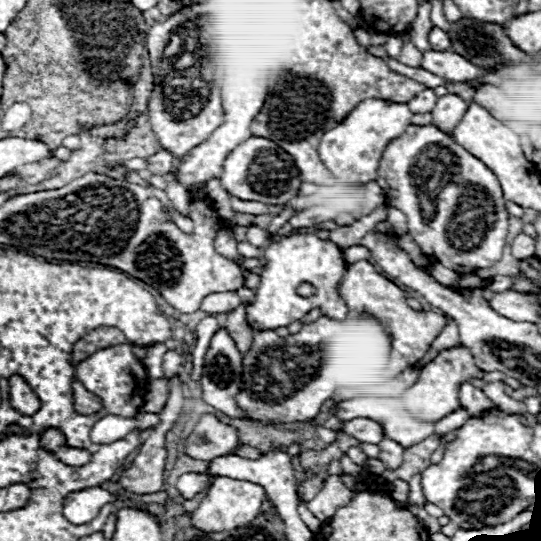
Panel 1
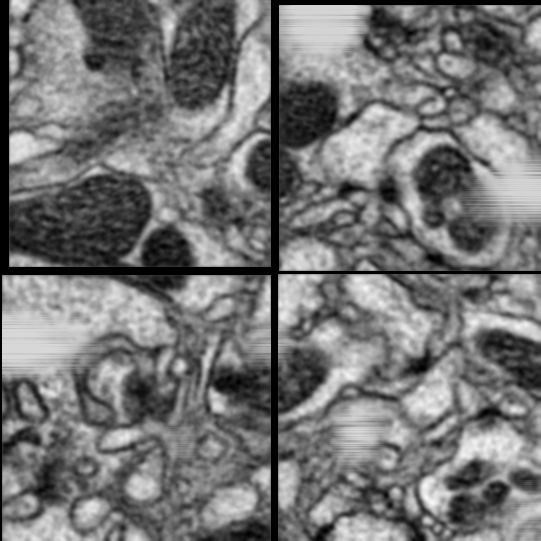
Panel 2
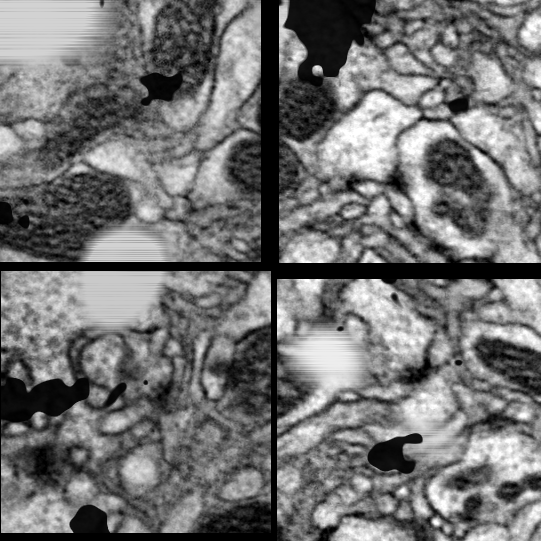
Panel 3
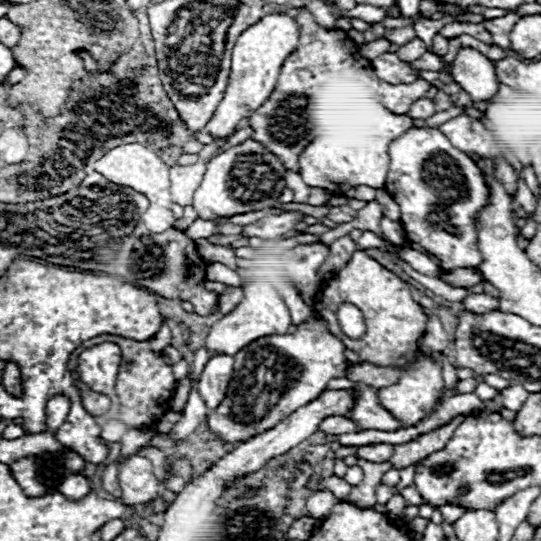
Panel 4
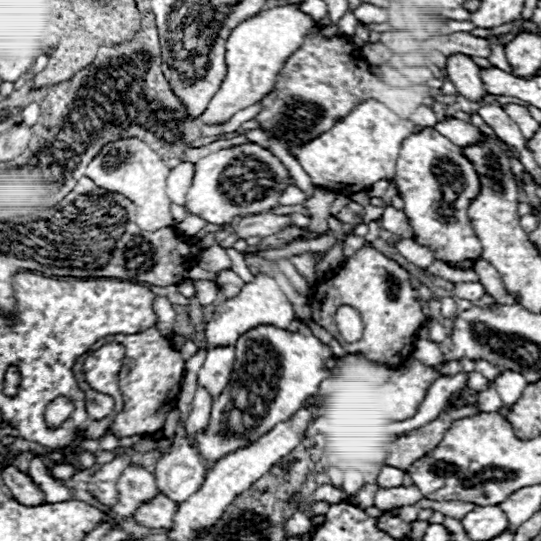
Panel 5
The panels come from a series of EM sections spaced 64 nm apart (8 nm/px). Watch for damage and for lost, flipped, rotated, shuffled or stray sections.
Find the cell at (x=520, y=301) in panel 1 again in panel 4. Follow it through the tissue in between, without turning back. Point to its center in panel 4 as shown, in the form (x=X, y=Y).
(x=479, y=304)

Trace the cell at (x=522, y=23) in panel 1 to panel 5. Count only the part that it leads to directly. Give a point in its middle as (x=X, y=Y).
(x=527, y=53)

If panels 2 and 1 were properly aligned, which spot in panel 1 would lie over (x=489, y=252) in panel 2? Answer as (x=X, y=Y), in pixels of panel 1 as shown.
(x=482, y=249)

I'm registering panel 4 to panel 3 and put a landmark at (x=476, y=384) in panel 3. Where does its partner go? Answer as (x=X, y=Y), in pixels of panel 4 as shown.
(x=468, y=373)

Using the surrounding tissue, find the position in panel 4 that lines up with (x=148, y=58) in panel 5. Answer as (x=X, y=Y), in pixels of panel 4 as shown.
(x=147, y=63)

